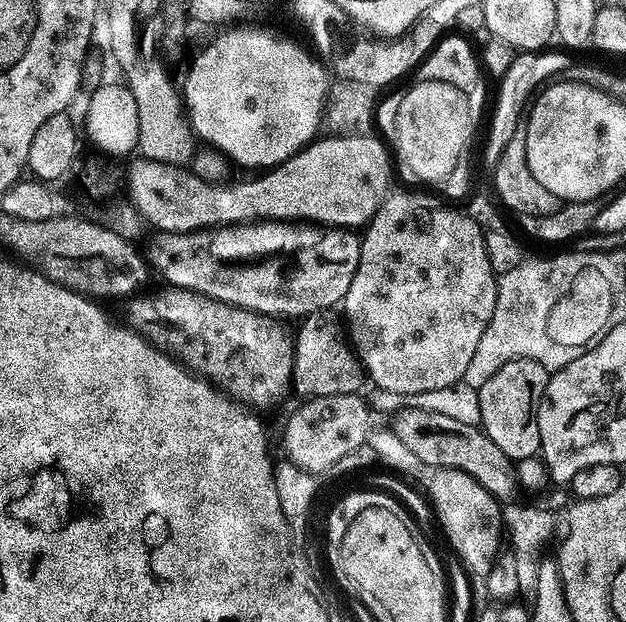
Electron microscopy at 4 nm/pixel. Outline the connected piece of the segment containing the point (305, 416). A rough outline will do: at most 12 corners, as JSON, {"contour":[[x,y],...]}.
{"contour":[[311,396],[284,427],[289,462],[315,475],[367,442],[367,400]]}

